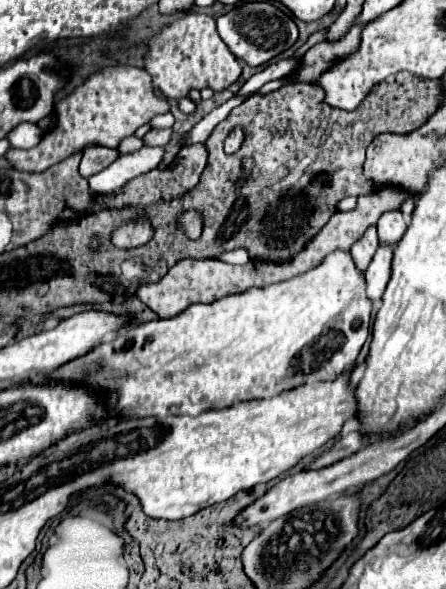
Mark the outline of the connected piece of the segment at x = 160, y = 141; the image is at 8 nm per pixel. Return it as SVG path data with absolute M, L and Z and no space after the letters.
M166 128L166 130L150 130L146 136L144 136L144 142L146 146L166 146L172 138L172 128Z

